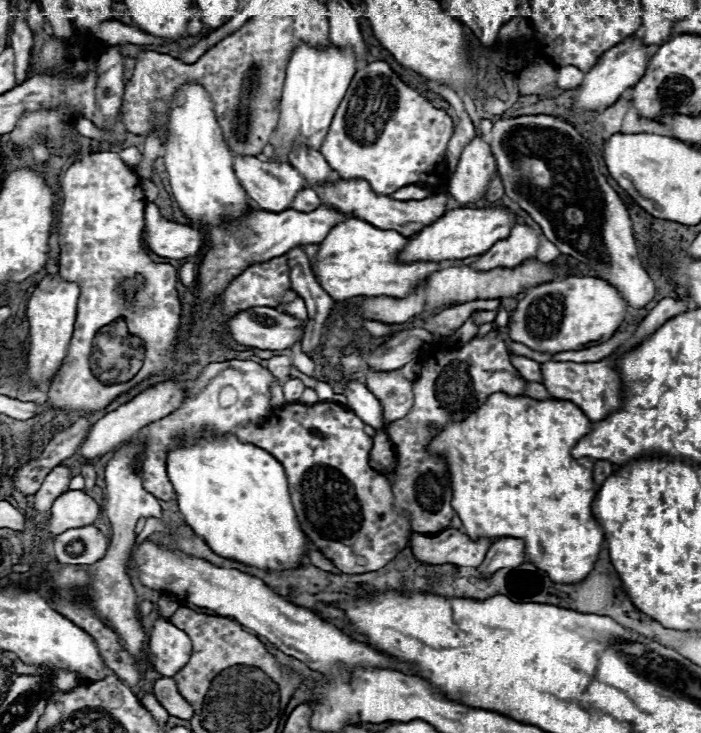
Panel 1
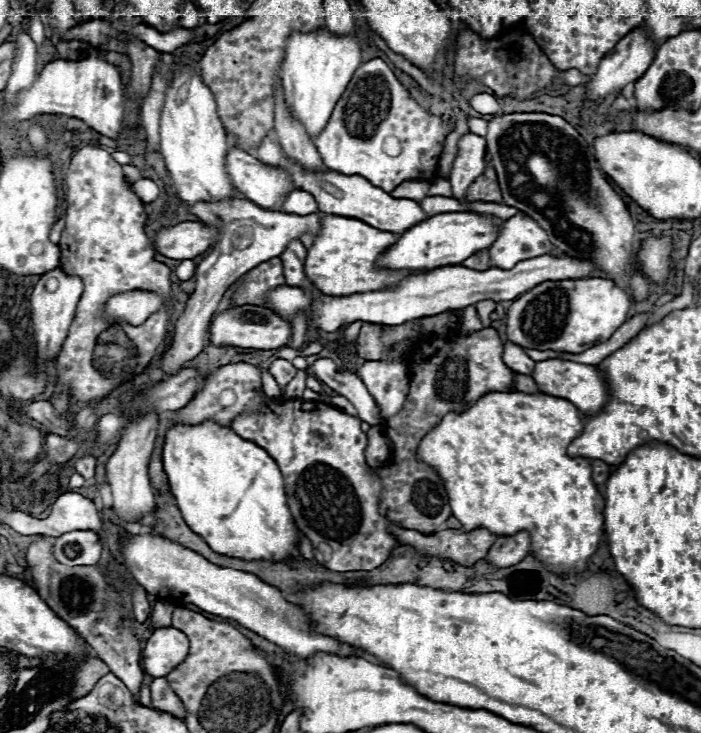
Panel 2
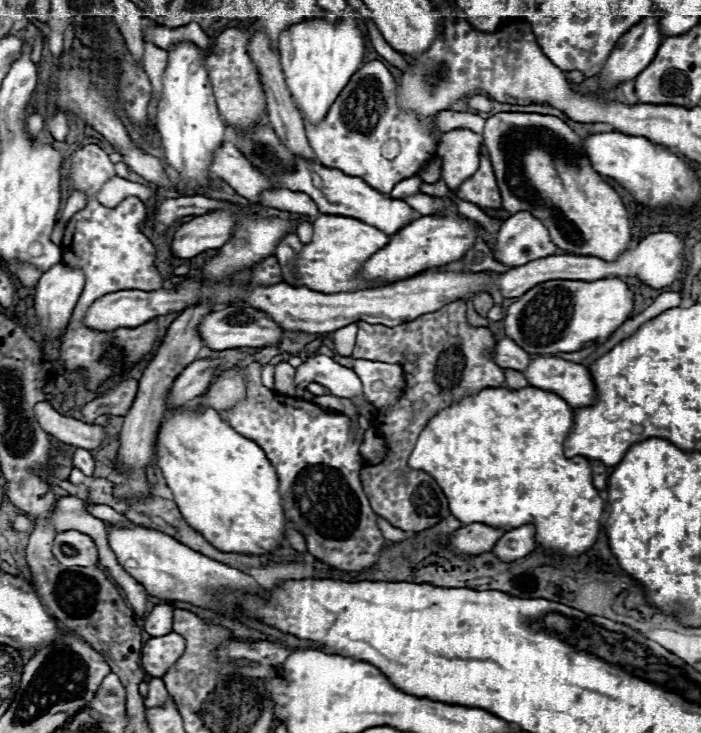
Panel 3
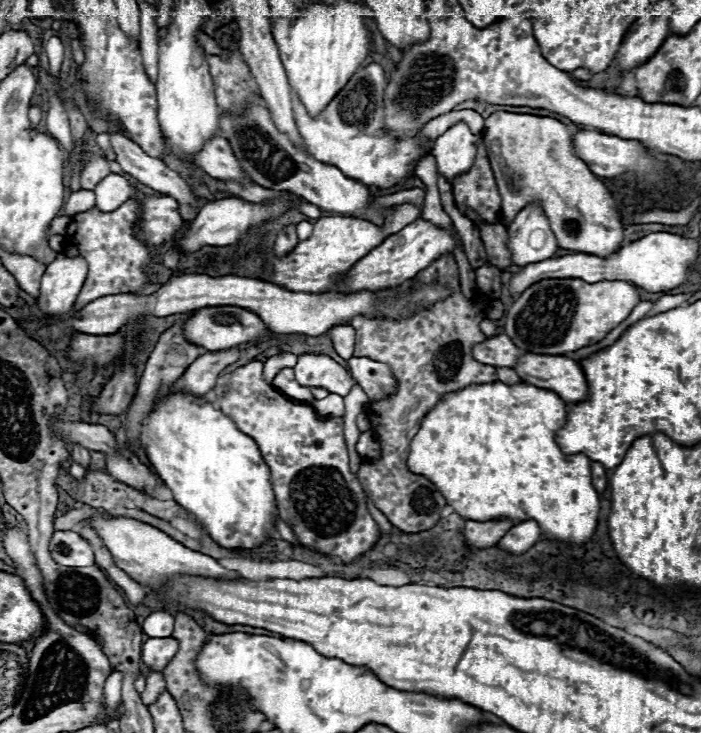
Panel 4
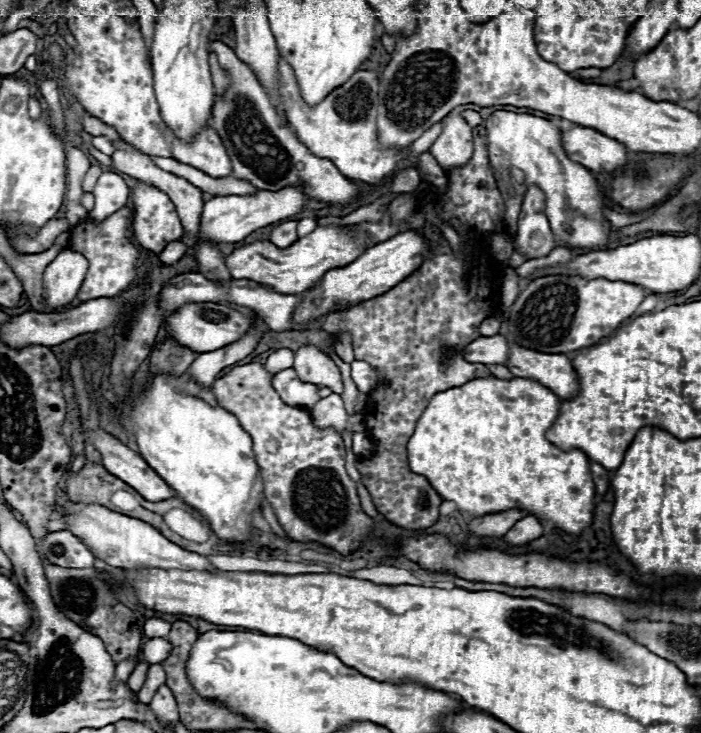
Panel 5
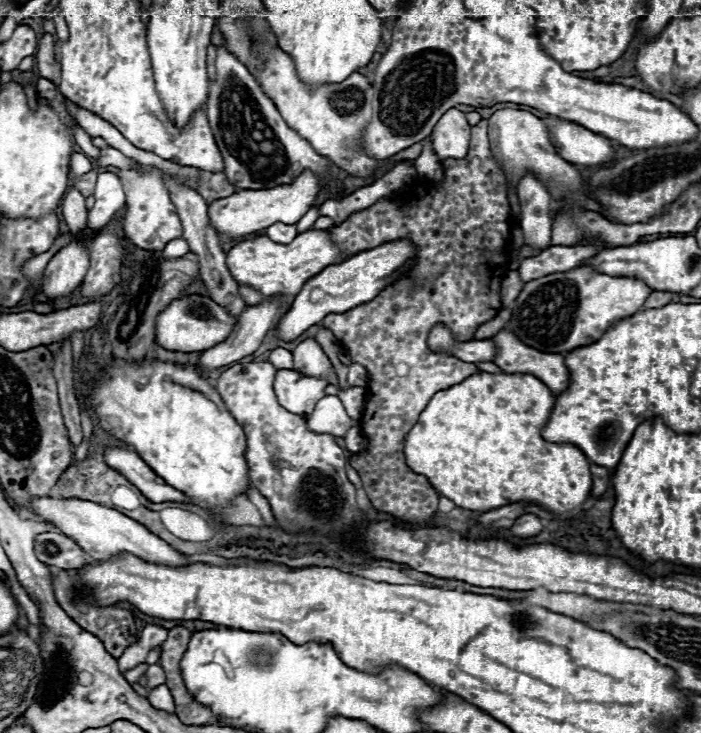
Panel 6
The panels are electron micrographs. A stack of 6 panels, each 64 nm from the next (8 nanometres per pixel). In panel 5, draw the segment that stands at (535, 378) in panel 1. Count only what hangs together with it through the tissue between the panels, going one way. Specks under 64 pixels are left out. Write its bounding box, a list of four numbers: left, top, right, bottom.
[462,334,508,364]

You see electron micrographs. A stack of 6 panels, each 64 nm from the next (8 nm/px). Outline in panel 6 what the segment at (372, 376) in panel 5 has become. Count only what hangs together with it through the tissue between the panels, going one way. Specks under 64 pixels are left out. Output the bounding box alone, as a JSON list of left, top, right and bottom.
[348,364,368,388]

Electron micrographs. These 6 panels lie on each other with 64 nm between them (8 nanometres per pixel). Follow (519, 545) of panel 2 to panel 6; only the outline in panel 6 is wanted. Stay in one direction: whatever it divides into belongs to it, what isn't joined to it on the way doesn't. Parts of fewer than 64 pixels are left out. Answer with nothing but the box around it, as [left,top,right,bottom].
[510,514,542,538]

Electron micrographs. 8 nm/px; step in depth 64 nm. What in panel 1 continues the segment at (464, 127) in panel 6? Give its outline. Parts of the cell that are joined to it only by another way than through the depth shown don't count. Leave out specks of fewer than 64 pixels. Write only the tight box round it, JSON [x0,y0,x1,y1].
[450,136,496,204]

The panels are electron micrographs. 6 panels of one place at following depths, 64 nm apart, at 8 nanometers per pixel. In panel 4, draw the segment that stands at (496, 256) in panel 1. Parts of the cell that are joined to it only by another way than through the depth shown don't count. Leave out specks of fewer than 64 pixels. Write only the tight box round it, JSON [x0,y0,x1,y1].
[508,202,558,266]

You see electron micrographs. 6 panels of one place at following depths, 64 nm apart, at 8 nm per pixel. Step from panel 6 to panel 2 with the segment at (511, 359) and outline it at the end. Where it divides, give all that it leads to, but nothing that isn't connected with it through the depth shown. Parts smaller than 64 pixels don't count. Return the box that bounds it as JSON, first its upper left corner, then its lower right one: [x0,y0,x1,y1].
[532,358,608,414]

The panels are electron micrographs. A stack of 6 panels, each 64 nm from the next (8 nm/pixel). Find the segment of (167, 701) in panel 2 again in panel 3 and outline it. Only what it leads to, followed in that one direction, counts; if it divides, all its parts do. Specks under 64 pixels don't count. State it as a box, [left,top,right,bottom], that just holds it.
[144,678,170,708]

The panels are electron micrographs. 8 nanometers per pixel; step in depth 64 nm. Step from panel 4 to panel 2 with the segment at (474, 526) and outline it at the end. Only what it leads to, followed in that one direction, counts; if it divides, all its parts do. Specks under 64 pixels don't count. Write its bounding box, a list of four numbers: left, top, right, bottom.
[388,526,496,566]

